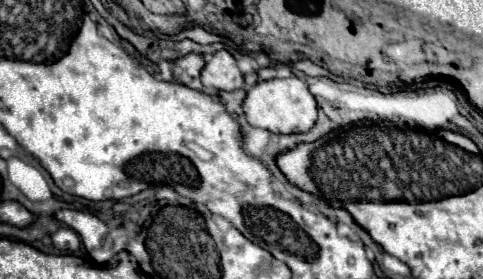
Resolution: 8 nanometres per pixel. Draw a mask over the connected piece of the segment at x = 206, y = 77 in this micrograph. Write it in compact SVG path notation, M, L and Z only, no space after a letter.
M226 50L216 52L212 60L206 62L200 80L204 86L214 86L218 90L238 90L244 86L244 78L236 66L236 60Z

